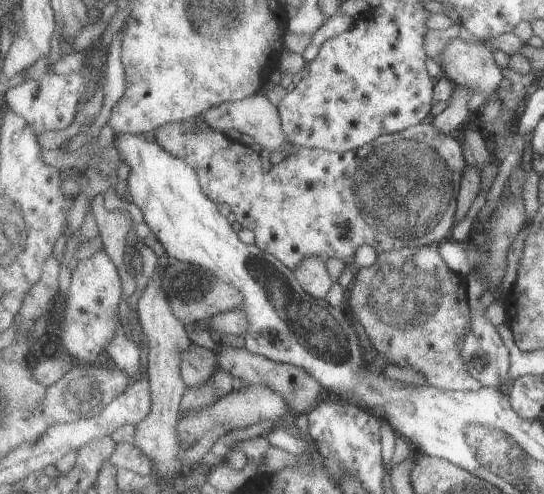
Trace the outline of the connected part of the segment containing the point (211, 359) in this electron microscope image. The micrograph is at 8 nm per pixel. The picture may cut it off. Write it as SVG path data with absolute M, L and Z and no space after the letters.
M191 343L191 347L185 349L181 355L182 373L189 388L195 387L197 383L209 381L221 369L216 352L196 343Z

